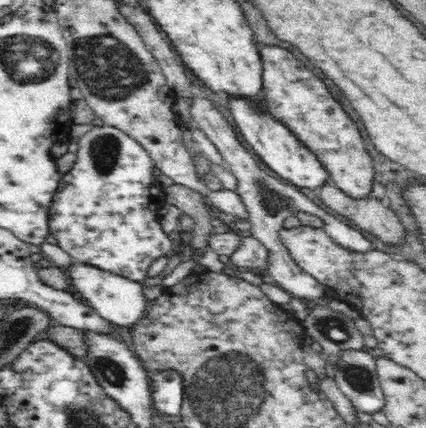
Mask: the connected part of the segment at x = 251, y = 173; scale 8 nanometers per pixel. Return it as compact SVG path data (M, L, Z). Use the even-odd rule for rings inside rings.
M193 95L191 97L191 105L187 109L191 113L191 119L195 125L199 125L199 129L207 135L207 139L217 147L219 155L225 159L225 165L229 167L229 171L237 177L237 193L241 195L243 199L243 205L249 213L249 223L251 223L251 231L249 235L253 235L265 249L267 249L267 267L263 271L263 275L267 277L267 281L271 281L273 285L285 289L291 297L295 299L311 299L311 301L319 301L323 299L323 285L309 273L301 271L301 267L293 261L291 253L287 251L287 247L281 243L281 229L283 229L283 221L291 215L295 215L295 211L303 211L303 213L311 213L315 217L321 219L321 229L327 233L327 237L331 241L335 241L339 247L343 249L349 249L349 251L355 251L355 253L367 253L371 251L371 243L365 239L363 233L343 225L341 221L337 221L335 217L327 215L325 211L321 211L313 201L309 201L301 189L285 183L285 181L277 181L273 177L269 177L265 171L259 169L259 163L253 159L253 155L241 145L241 141L235 137L233 129L229 127L229 123L223 119L223 115L213 107L211 101L199 97L199 95Z

